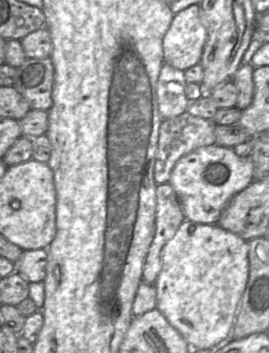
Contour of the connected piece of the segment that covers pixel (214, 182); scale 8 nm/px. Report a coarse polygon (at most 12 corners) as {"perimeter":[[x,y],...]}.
{"perimeter":[[200,147],[169,183],[186,220],[217,224],[253,182],[250,156]]}

